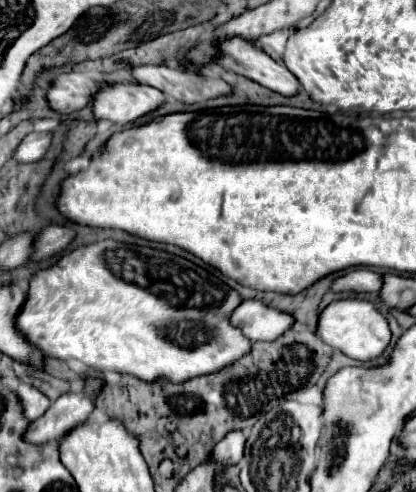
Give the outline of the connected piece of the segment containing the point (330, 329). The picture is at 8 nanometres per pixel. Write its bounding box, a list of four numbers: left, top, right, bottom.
[318,298,392,362]

